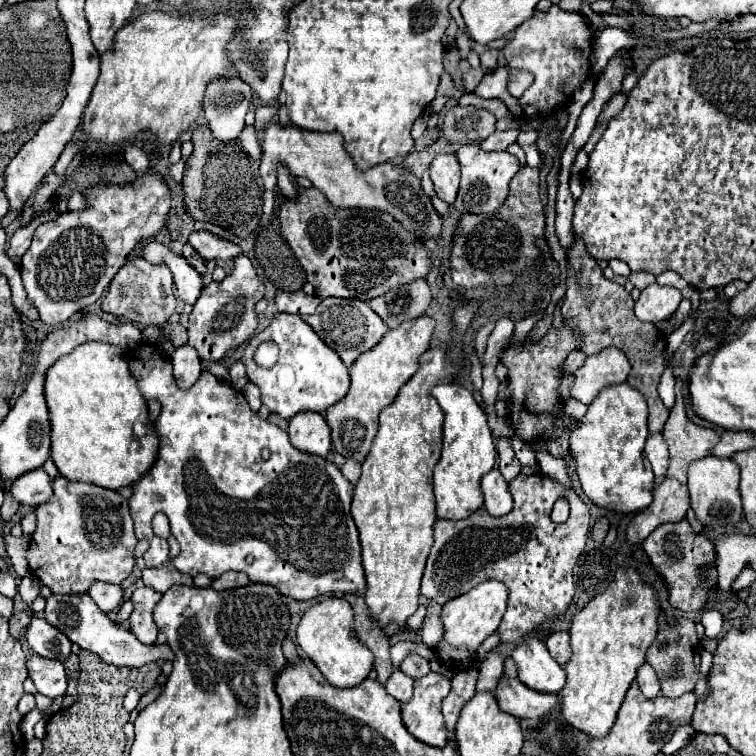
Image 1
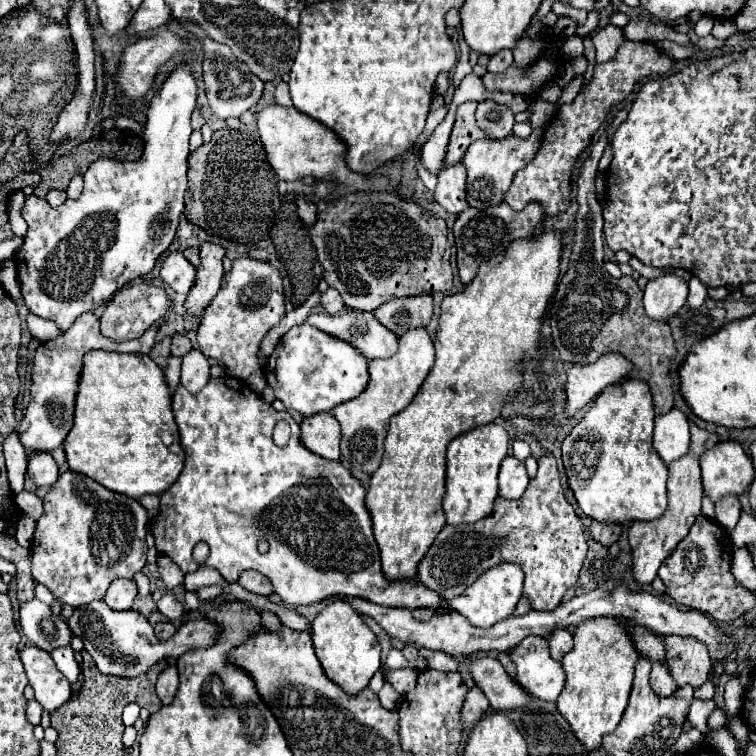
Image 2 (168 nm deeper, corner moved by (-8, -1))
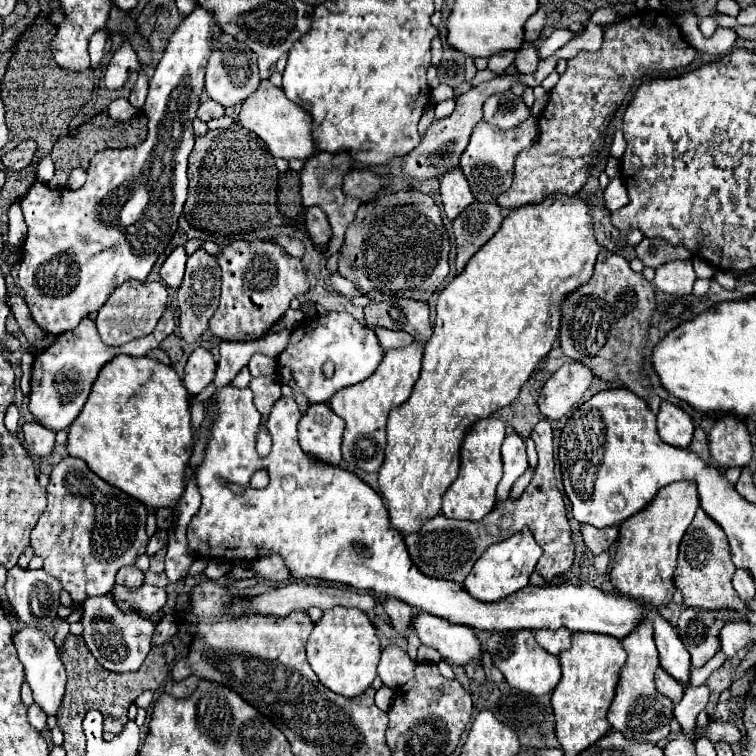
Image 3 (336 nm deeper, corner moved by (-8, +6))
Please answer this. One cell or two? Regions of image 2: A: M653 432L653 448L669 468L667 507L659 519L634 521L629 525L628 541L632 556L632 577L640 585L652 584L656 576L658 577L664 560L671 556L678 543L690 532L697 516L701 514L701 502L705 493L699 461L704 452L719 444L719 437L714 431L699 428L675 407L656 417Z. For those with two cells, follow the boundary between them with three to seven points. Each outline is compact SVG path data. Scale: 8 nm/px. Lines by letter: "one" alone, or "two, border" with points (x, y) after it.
A: two, border (689, 421), (690, 440), (688, 449), (668, 465)

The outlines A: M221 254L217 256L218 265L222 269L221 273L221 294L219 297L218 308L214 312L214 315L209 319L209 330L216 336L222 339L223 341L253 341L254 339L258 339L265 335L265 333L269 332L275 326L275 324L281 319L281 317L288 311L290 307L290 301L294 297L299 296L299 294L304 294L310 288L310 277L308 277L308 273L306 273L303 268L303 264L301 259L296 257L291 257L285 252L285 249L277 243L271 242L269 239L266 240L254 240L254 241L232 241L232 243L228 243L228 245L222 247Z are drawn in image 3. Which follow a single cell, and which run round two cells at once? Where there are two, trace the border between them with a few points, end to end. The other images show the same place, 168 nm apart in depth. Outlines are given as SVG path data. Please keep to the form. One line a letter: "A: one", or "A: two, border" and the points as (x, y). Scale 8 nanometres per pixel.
A: one

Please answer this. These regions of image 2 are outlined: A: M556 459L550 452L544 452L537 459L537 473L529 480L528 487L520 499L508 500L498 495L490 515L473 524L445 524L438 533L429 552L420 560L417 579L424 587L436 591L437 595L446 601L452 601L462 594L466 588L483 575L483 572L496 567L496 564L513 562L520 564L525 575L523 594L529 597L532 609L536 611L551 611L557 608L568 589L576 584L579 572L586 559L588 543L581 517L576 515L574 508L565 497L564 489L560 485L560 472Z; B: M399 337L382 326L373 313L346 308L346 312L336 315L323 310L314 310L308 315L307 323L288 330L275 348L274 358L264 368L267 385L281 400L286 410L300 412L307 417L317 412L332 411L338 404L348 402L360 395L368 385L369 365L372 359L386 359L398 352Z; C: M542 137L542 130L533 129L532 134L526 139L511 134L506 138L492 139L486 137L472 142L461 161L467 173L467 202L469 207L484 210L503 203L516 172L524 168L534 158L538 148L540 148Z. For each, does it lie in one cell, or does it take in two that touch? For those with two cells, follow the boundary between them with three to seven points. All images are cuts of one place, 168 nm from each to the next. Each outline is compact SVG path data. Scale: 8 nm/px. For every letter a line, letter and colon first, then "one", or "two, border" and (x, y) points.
A: one
B: two, border (307, 323), (348, 341), (368, 360)
C: one

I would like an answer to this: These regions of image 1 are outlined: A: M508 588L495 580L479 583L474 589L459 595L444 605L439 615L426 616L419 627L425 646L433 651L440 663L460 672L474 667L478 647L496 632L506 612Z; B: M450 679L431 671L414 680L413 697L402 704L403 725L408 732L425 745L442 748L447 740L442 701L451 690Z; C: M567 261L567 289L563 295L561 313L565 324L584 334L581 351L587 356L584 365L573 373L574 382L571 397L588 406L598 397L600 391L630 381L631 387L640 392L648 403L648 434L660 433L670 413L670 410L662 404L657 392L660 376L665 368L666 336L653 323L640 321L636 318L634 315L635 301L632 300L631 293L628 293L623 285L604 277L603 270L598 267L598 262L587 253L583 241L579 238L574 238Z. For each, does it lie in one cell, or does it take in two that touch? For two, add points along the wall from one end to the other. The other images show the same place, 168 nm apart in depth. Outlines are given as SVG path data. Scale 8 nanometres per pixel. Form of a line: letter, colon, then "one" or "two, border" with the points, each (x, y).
A: two, border (439, 615), (442, 635), (437, 644), (430, 649)
B: one
C: two, border (587, 356), (595, 354), (608, 346), (616, 346), (625, 355), (630, 365), (629, 380)

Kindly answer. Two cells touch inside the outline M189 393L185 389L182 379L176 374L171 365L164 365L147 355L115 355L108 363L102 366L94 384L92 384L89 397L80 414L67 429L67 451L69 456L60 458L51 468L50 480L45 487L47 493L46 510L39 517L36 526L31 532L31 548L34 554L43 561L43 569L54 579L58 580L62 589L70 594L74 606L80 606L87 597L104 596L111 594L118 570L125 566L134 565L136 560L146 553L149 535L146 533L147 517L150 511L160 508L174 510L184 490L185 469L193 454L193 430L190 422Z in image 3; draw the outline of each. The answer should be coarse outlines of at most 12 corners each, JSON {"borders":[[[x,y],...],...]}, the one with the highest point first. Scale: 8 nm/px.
{"borders":[[[115,355],[67,429],[69,456],[150,511],[193,454],[171,365]],[[60,458],[31,532],[74,606],[146,553],[150,509]]]}

